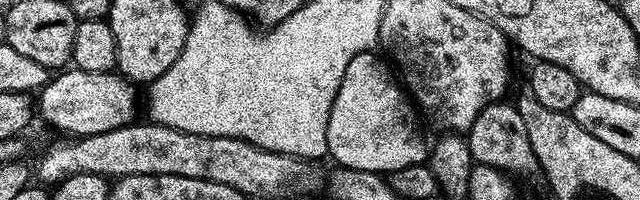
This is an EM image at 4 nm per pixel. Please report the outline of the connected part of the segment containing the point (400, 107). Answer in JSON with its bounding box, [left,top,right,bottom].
[328,51,430,173]

